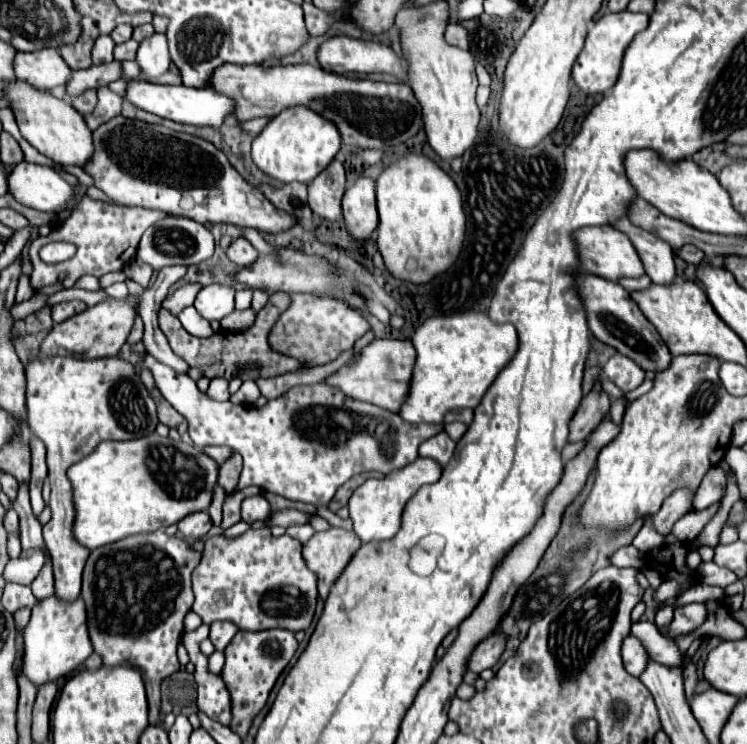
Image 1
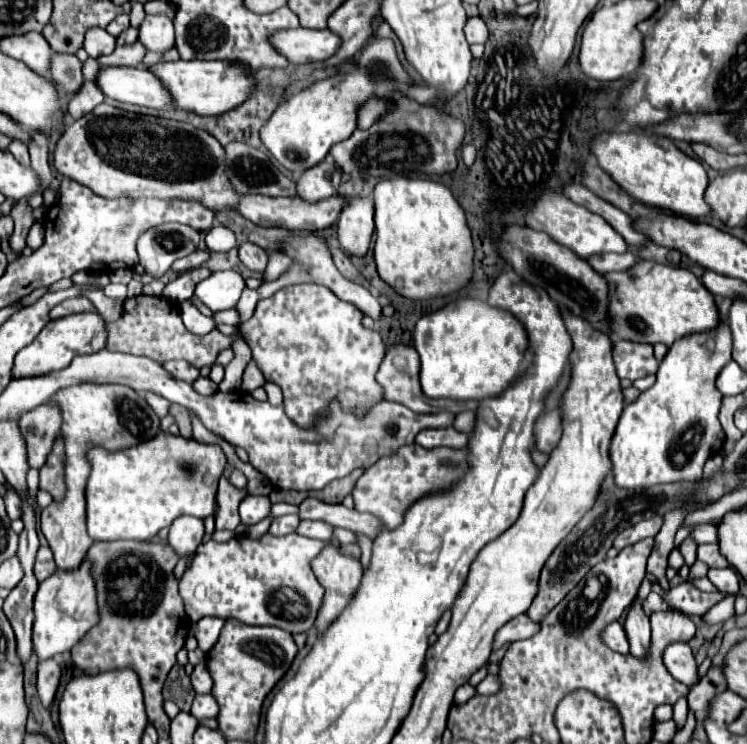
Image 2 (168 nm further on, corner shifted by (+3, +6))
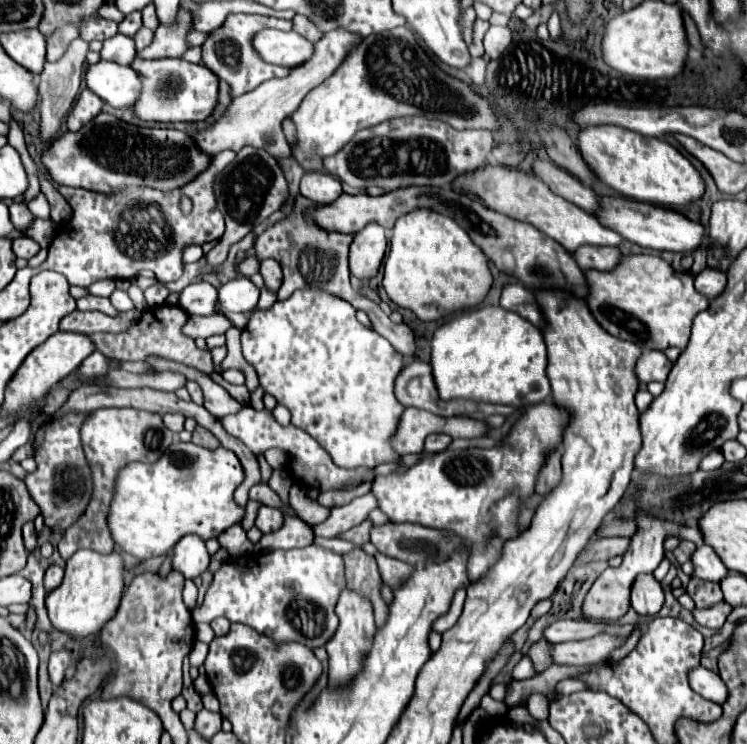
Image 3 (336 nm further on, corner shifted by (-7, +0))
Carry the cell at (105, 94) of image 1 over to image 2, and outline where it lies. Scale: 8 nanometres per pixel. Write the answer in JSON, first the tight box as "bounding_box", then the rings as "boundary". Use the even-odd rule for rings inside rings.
{"bounding_box":[68,81,104,119],"boundary":[[[84,81],[82,89],[76,93],[76,97],[68,103],[68,113],[72,119],[80,119],[82,115],[90,113],[96,105],[104,103],[104,93],[100,91],[100,87],[92,81]]]}

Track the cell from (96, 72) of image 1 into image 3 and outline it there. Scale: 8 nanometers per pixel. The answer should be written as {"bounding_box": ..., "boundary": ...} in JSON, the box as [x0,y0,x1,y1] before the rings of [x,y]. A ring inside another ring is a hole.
{"bounding_box":[136,7,194,59],"boundary":[[[180,7],[178,21],[174,21],[174,27],[158,27],[156,37],[150,47],[144,51],[138,51],[136,55],[142,59],[162,59],[162,57],[182,57],[188,49],[188,33],[194,31],[194,17],[190,11]]]}

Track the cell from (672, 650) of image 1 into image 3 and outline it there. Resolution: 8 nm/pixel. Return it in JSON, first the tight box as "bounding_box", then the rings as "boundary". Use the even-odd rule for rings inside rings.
{"bounding_box":[690,667,728,705],"boundary":[[[698,667],[698,669],[690,671],[690,685],[698,695],[706,697],[708,701],[714,701],[718,705],[722,705],[726,701],[726,695],[728,695],[726,683],[722,683],[718,673]]]}

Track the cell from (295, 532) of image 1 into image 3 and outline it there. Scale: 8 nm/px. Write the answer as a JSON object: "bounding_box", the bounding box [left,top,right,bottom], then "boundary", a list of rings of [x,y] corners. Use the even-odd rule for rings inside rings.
{"bounding_box":[314,493,378,537],"boundary":[[[368,493],[364,497],[354,499],[352,503],[344,505],[344,507],[334,507],[330,517],[314,527],[314,535],[318,537],[336,537],[344,531],[348,531],[350,527],[362,523],[364,519],[368,519],[370,511],[378,507],[378,501],[374,499],[374,493]]]}

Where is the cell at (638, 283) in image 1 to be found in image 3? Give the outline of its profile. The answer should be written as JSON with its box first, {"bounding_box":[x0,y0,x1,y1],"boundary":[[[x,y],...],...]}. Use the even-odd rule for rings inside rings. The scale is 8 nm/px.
{"bounding_box":[572,245,620,269],"boundary":[[[582,245],[572,253],[574,261],[586,269],[610,269],[618,265],[620,251],[616,247],[602,247],[602,245]]]}

